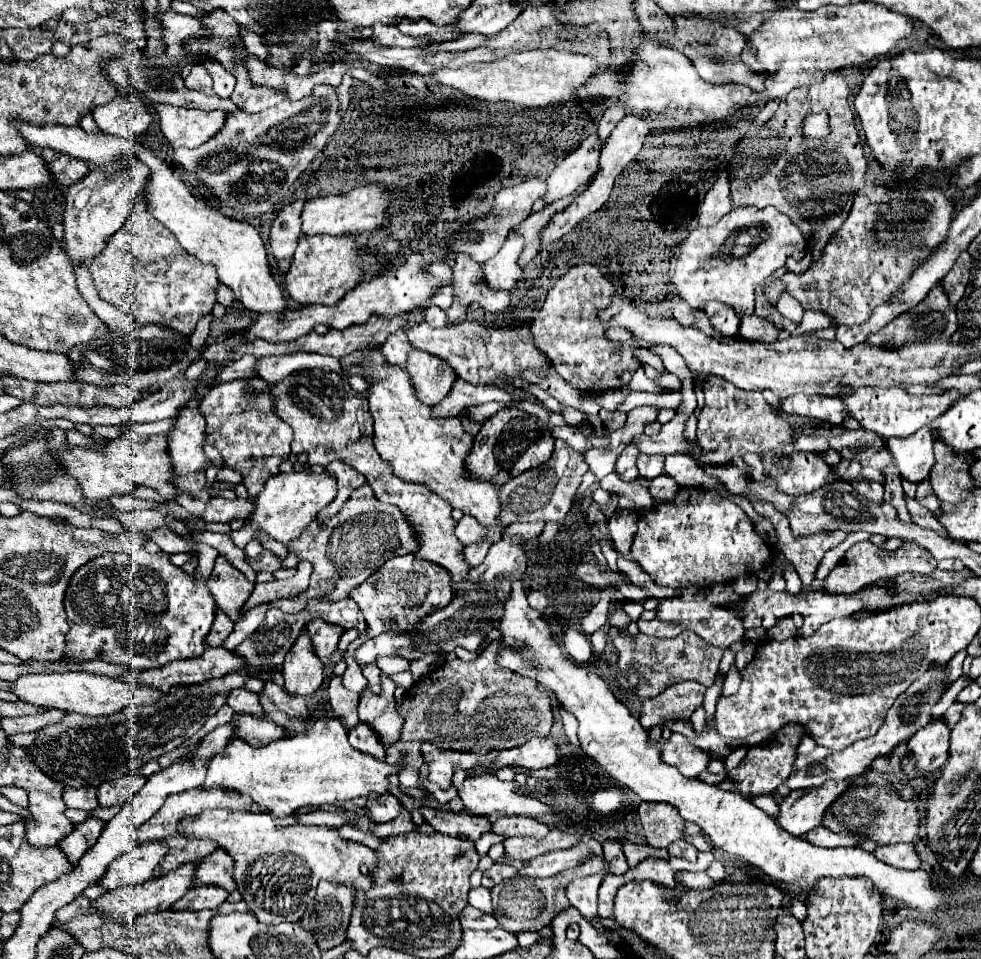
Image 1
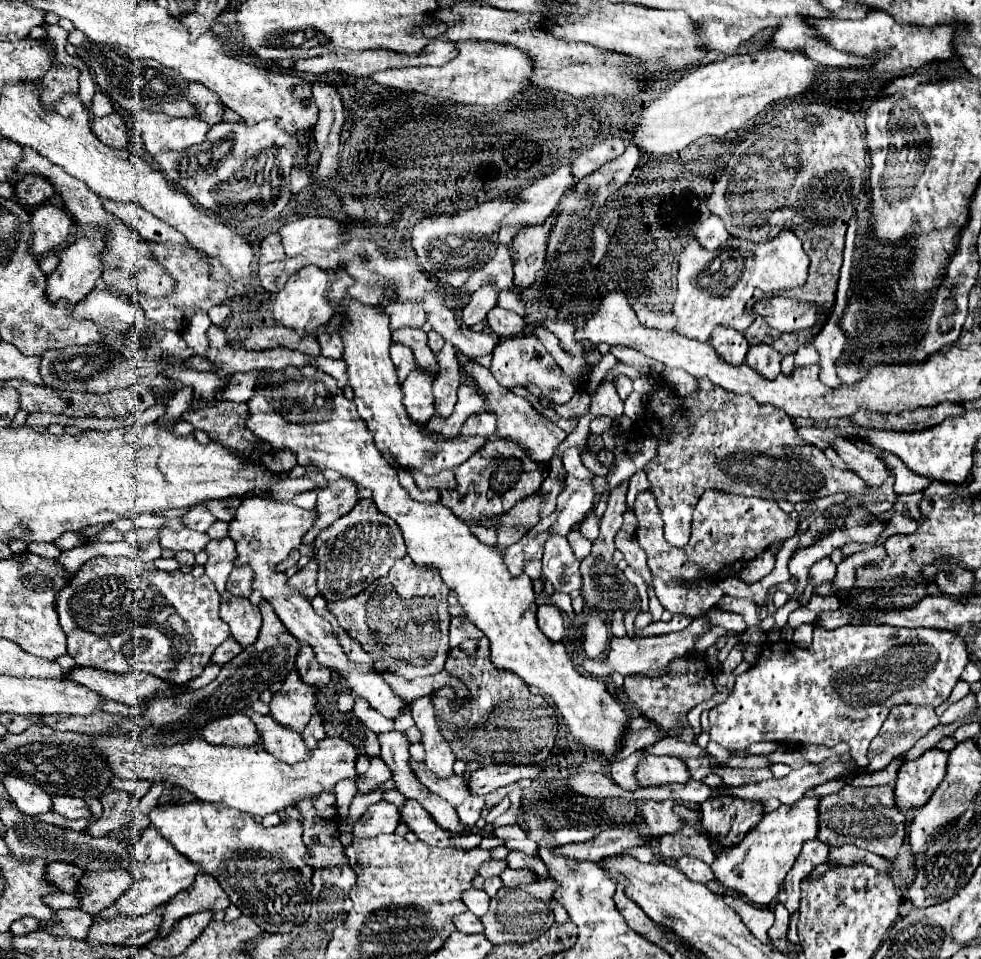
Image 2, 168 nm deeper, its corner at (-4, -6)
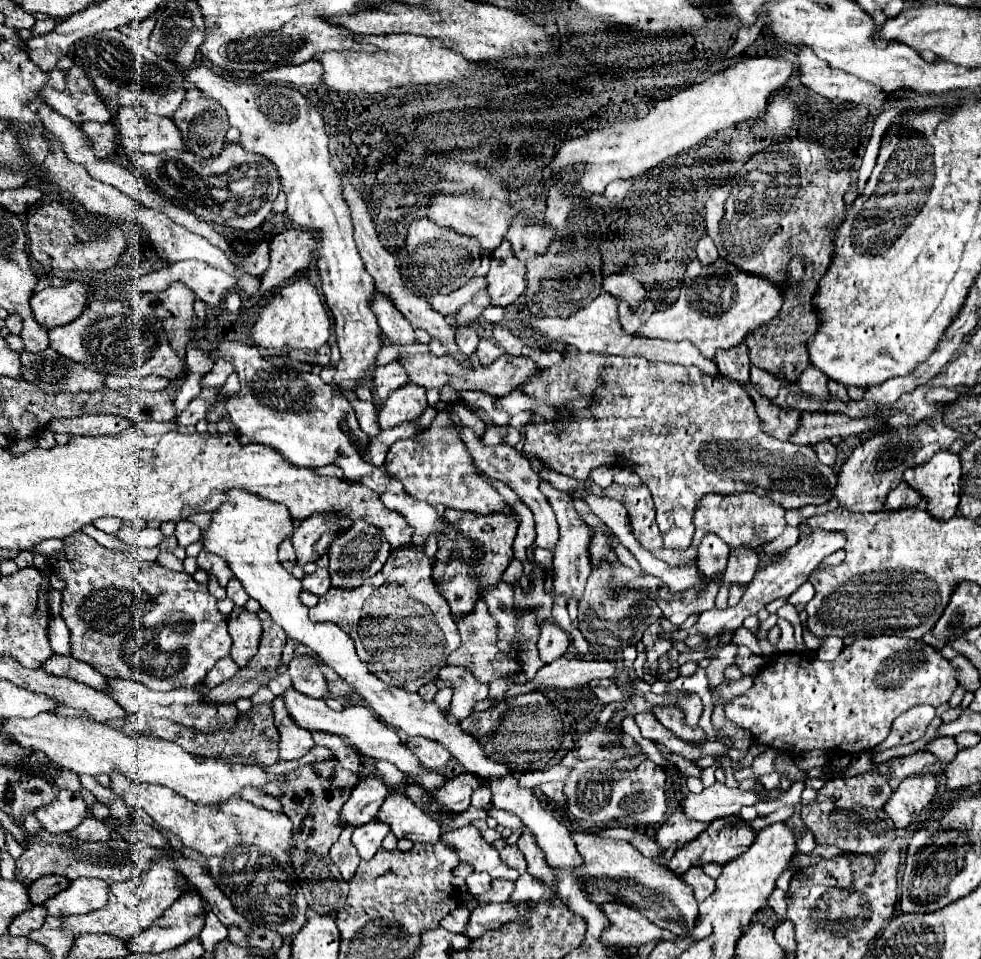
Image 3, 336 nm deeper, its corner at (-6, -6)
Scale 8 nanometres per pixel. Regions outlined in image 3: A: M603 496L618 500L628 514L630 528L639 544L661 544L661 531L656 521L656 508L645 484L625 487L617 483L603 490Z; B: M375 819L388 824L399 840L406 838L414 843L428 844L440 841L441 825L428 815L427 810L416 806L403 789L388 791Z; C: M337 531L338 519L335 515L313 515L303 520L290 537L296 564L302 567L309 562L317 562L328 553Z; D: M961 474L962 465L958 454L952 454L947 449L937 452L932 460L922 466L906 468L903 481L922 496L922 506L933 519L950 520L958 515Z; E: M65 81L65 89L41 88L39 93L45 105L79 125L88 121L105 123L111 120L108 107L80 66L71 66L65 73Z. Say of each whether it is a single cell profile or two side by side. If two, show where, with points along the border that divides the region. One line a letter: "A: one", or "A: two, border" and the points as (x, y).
A: one
B: one
C: one
D: one
E: one

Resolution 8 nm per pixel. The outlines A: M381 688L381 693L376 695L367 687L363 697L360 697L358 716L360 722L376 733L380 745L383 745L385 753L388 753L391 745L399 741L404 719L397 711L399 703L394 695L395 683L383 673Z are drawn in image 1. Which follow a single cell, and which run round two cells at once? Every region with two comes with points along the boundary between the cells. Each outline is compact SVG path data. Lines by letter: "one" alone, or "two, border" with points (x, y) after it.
A: one

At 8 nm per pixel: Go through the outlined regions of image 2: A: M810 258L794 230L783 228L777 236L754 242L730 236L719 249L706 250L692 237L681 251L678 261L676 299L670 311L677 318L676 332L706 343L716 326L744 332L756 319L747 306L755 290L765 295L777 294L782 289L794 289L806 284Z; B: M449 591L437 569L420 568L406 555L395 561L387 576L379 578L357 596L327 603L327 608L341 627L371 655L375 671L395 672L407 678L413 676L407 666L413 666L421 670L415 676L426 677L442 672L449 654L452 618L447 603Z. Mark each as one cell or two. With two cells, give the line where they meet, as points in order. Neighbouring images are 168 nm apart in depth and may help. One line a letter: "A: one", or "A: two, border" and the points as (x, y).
A: one
B: one

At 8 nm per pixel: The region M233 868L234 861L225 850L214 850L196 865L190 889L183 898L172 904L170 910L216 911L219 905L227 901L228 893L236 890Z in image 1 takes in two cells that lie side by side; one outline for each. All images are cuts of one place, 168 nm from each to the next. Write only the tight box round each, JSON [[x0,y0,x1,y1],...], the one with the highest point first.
[[190,850,236,893],[170,886,228,911]]

